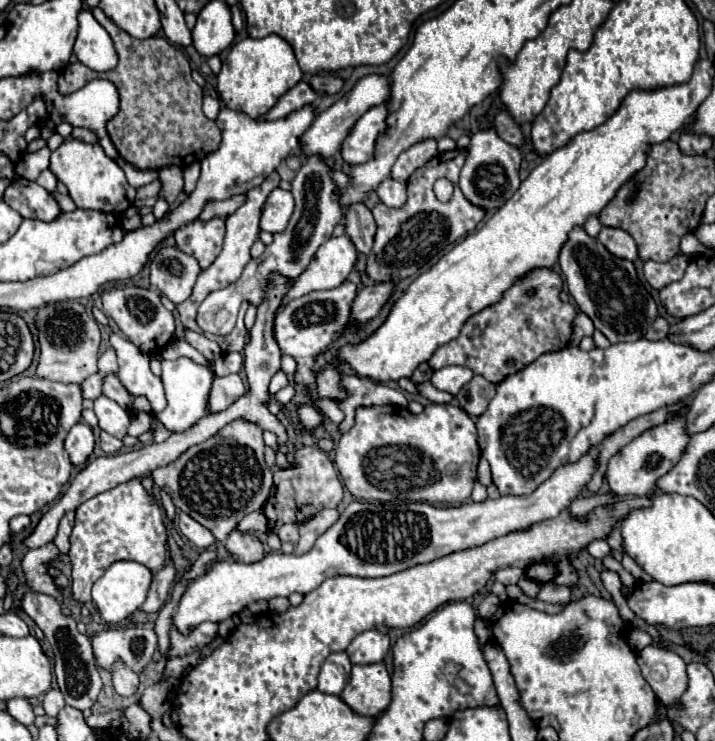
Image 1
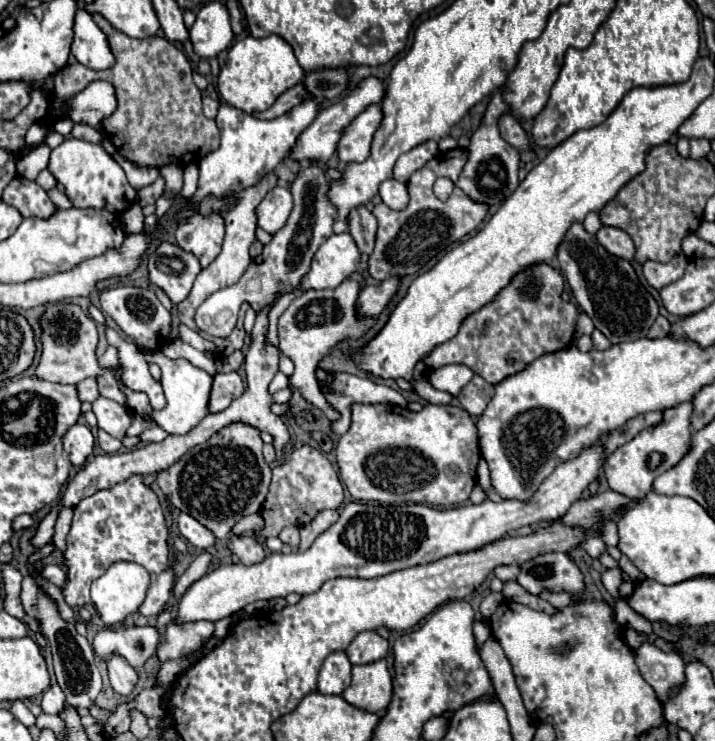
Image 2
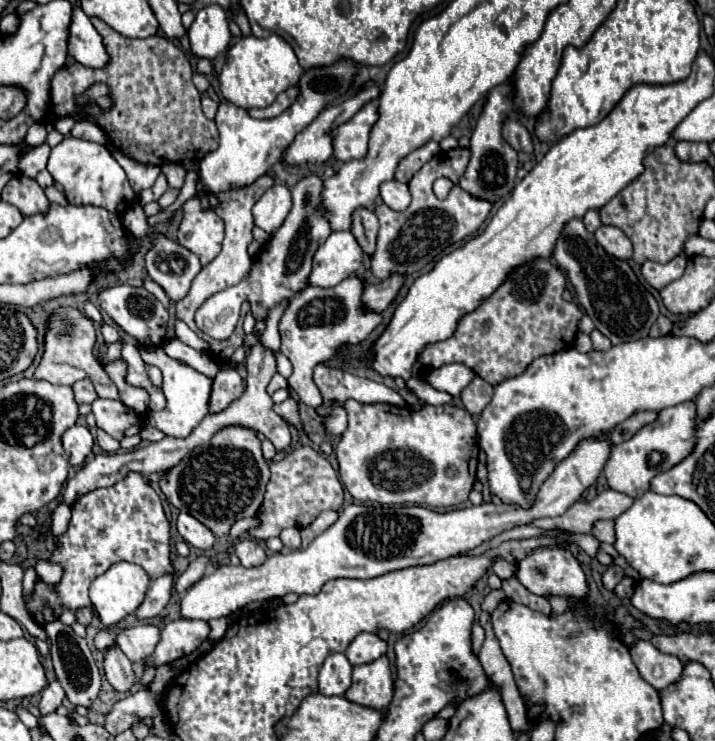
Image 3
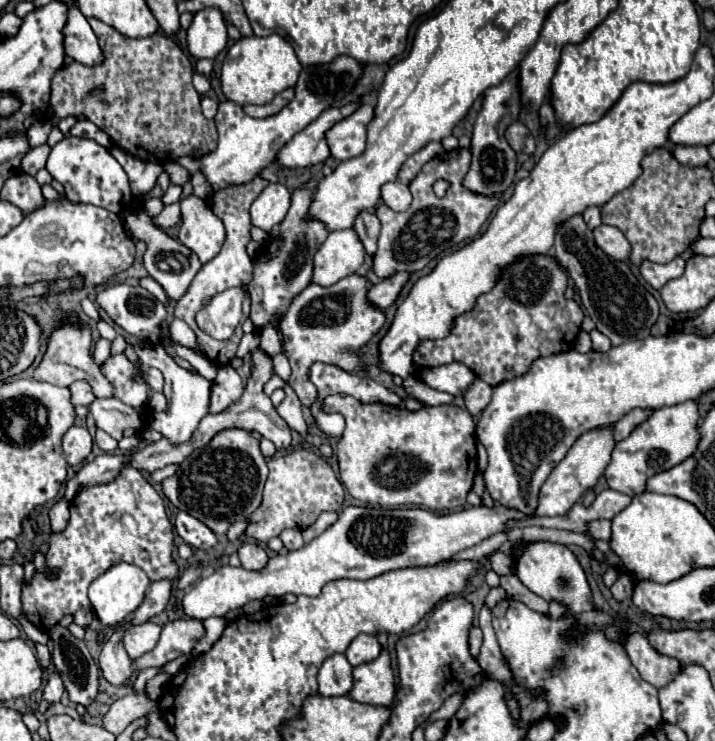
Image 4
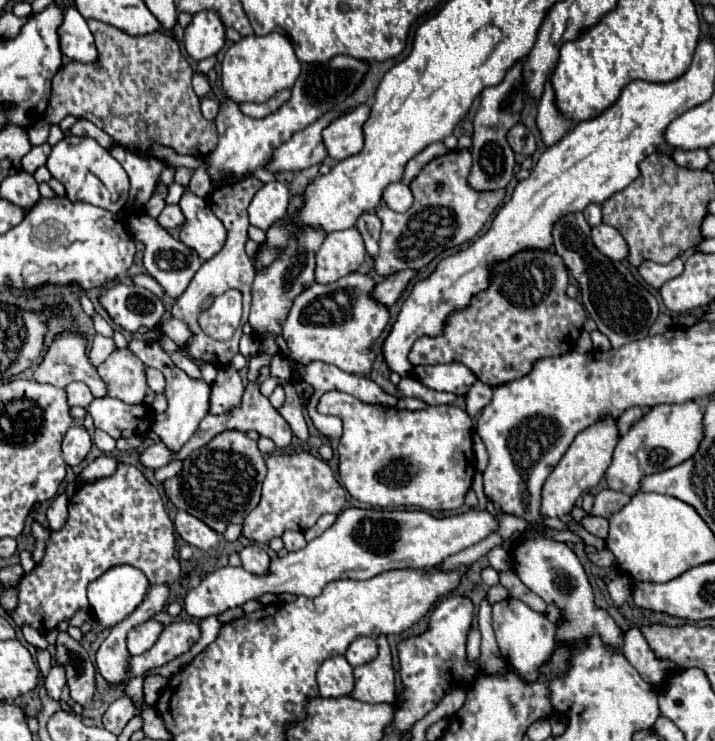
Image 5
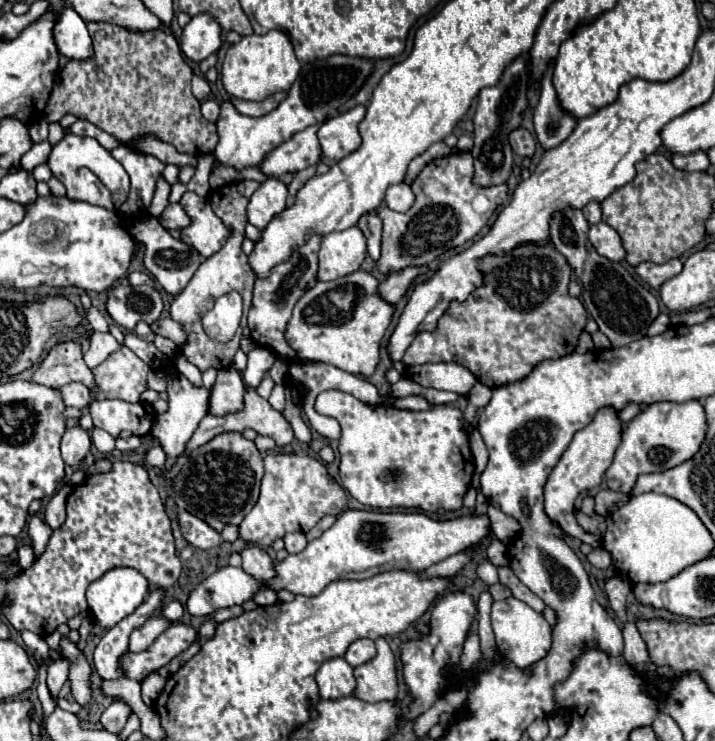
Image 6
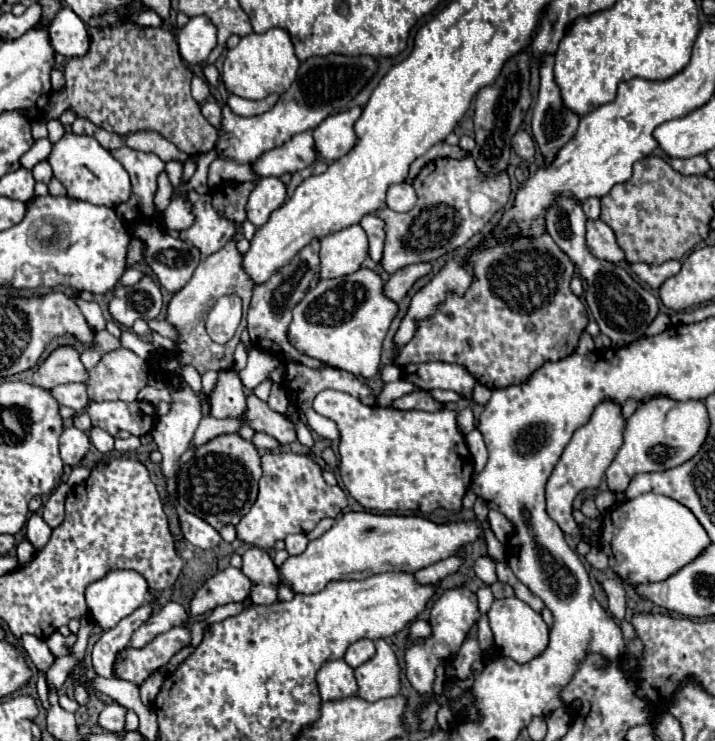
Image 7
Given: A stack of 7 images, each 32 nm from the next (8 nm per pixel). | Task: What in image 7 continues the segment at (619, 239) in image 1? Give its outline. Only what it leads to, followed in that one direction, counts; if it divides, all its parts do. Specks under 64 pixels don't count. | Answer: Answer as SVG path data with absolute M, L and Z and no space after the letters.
M602 220L588 222L586 240L588 240L588 246L592 248L592 252L598 258L610 260L614 264L618 264L618 262L624 260L624 250L618 246L614 230L608 224L604 224Z

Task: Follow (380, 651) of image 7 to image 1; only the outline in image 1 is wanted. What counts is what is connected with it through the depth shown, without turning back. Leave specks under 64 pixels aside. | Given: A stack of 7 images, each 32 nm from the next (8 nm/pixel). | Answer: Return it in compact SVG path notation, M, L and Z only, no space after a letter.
M382 662L352 666L352 676L340 698L360 716L378 716L390 704L390 674Z

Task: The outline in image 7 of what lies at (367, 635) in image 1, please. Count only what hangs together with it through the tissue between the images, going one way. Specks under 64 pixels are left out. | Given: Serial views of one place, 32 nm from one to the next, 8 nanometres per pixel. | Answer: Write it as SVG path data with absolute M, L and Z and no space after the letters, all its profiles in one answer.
M362 638L362 640L358 640L358 642L354 642L354 644L348 646L348 650L346 650L346 654L344 654L344 660L346 660L348 666L358 668L360 664L368 662L374 654L376 654L376 650L374 650L374 642Z

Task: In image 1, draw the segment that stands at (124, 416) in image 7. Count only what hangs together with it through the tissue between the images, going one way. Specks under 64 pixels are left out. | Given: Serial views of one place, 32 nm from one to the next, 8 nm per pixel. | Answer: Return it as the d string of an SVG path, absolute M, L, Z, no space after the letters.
M98 396L94 400L94 412L98 416L98 424L104 432L116 436L116 438L124 438L126 436L126 428L130 424L130 414L128 410L120 408L114 400L106 398L106 396Z

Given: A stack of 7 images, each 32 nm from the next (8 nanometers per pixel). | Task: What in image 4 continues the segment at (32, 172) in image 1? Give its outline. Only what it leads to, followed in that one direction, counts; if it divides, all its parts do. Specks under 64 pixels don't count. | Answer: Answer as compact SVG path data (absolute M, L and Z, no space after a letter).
M42 144L42 146L38 146L38 148L30 148L30 150L26 152L26 156L22 158L22 164L20 164L22 172L26 172L26 174L30 174L30 176L36 176L38 170L46 168L48 154L50 154L50 146L48 146L48 144Z

